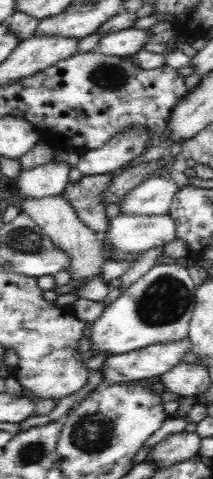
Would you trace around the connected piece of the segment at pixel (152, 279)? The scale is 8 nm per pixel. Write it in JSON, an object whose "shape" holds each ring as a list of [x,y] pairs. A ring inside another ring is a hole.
{"shape":[[[177,263],[154,265],[146,274],[131,284],[118,298],[109,304],[104,312],[88,329],[88,338],[92,354],[105,350],[110,355],[126,354],[133,350],[140,350],[152,344],[164,342],[178,342],[188,336],[189,322],[194,314],[197,287],[188,275],[188,269]]]}

